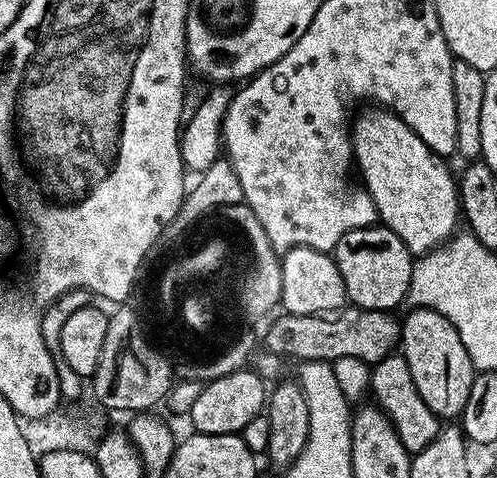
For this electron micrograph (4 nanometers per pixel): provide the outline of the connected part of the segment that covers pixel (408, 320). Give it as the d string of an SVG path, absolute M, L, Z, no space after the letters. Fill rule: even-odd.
M414 307L412 311L401 320L400 355L405 357L411 370L419 398L423 398L423 402L427 402L427 406L431 406L433 413L442 421L452 421L449 419L460 417L467 406L467 394L471 394L471 382L475 375L467 346L463 346L463 338L459 338L459 330L455 330L453 323L434 308Z

